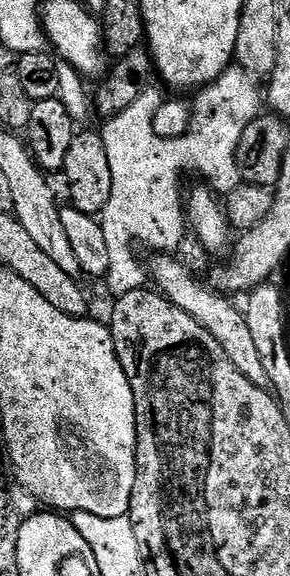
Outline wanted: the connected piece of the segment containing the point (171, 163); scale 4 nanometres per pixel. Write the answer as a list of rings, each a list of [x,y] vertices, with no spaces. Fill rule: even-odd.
[[[232,67],[224,71],[216,81],[212,81],[210,85],[198,90],[197,96],[199,97],[196,101],[193,101],[193,108],[191,111],[191,127],[187,132],[182,133],[180,137],[174,137],[173,139],[165,139],[164,137],[158,137],[153,131],[151,124],[153,123],[153,115],[157,115],[157,111],[163,106],[165,97],[164,94],[158,93],[155,87],[141,91],[141,95],[137,95],[137,99],[133,99],[133,103],[129,103],[129,107],[125,107],[125,111],[121,111],[121,115],[110,118],[106,122],[107,125],[104,129],[101,129],[101,136],[105,143],[105,155],[109,155],[109,171],[113,171],[113,191],[109,195],[109,203],[103,208],[101,214],[101,224],[105,231],[105,243],[109,250],[109,271],[105,278],[105,284],[111,288],[110,296],[112,298],[120,297],[125,295],[129,291],[137,291],[138,289],[144,288],[149,281],[149,269],[146,264],[142,265],[139,262],[139,257],[135,254],[135,245],[144,245],[147,249],[156,249],[154,252],[159,255],[171,255],[176,251],[175,248],[183,241],[183,236],[188,236],[189,226],[187,223],[187,215],[185,212],[185,189],[183,193],[183,172],[187,173],[200,173],[207,182],[210,188],[214,190],[216,194],[226,195],[232,193],[236,187],[241,183],[239,176],[239,164],[237,163],[237,147],[239,146],[239,140],[241,135],[245,131],[245,127],[249,123],[253,123],[256,117],[260,116],[261,109],[259,109],[259,101],[261,105],[261,89],[257,86],[256,78],[252,77],[250,73],[246,73],[244,69],[238,67]]]

